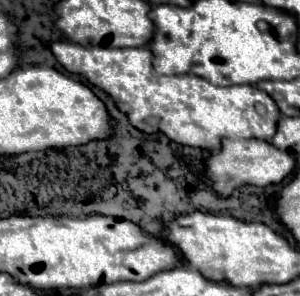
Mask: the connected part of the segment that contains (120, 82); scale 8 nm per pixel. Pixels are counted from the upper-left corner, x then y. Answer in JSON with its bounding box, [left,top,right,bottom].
[52,41,282,151]

